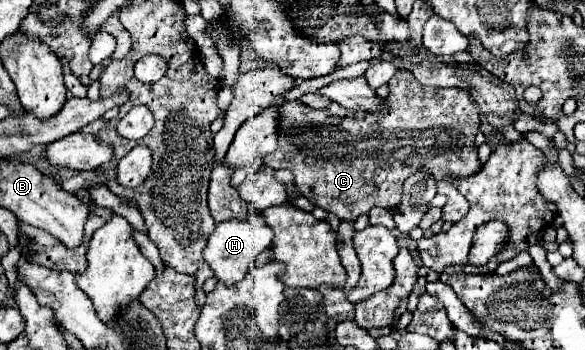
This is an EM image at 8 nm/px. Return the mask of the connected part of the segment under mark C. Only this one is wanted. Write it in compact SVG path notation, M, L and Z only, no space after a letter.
M398 69L396 75L390 79L390 95L386 111L378 117L366 115L364 121L348 121L336 119L326 111L312 109L300 101L286 101L280 99L280 145L274 153L264 157L264 165L272 169L290 169L294 173L296 193L310 199L314 207L322 207L328 213L334 213L340 219L354 221L360 215L366 215L372 207L392 209L402 199L402 183L420 169L434 173L438 181L438 191L448 197L446 205L442 207L442 219L456 223L468 211L468 201L458 193L458 177L470 177L478 173L480 161L478 151L474 149L474 137L480 129L480 115L470 101L466 89L458 87L424 87L408 69Z

